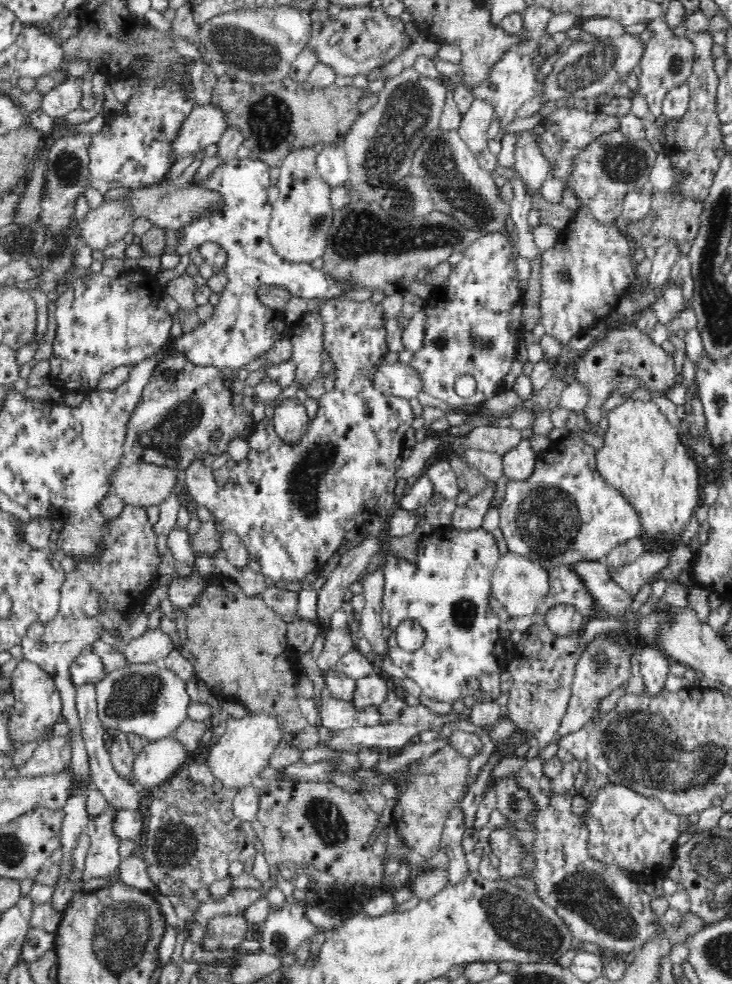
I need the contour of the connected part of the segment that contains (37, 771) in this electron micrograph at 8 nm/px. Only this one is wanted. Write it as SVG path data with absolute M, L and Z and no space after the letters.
M51 736L33 751L32 756L21 765L13 765L18 776L40 776L50 772L60 772L69 767L72 757L70 736Z

